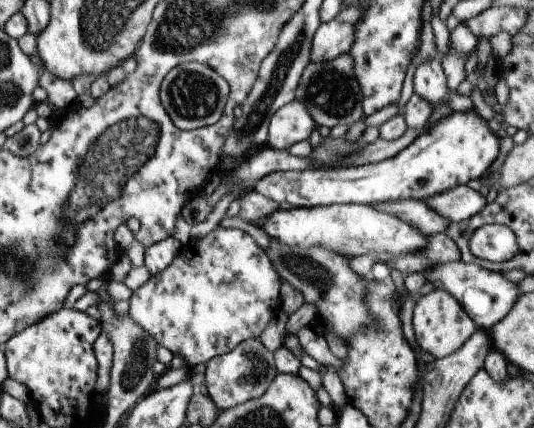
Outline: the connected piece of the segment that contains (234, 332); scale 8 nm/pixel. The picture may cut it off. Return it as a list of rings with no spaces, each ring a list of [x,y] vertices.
[[[218,226],[199,241],[179,247],[179,255],[160,273],[131,293],[128,315],[153,341],[168,349],[173,356],[181,355],[189,369],[207,364],[213,357],[232,351],[241,341],[259,338],[265,325],[278,315],[278,292],[282,280],[274,271],[264,251],[247,233]]]

